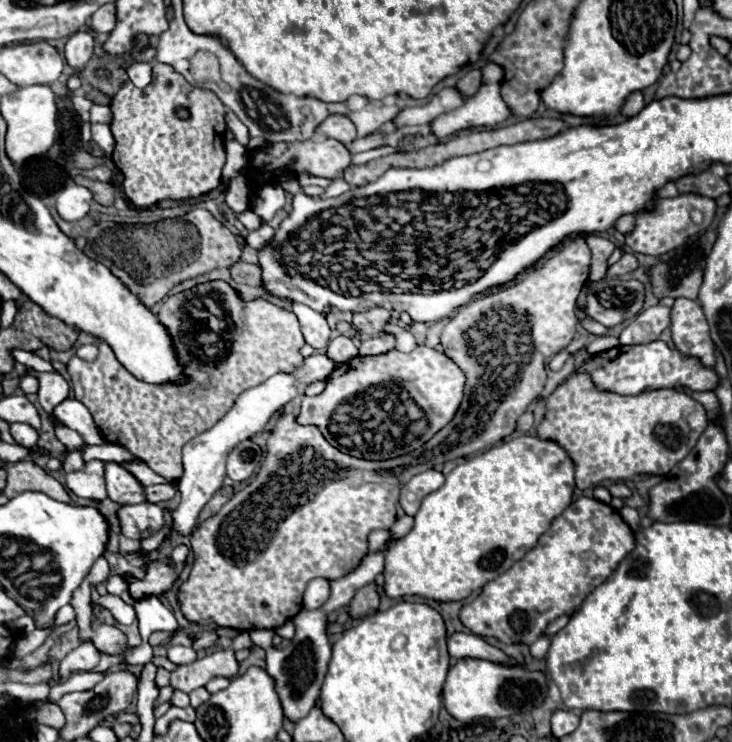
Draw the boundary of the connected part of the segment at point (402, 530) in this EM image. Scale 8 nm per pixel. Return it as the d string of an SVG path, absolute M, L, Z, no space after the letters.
M404 515L402 519L398 519L394 525L392 525L392 533L394 533L394 539L400 539L400 537L404 537L410 529L412 529L412 517L408 517L408 515Z

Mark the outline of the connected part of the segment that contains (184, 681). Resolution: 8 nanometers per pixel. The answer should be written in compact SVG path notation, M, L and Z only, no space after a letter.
M240 633L234 639L234 645L230 649L216 651L196 663L182 665L172 671L172 687L180 689L184 693L190 693L202 685L206 685L212 677L236 677L240 671L240 663L236 659L236 651L248 647L248 635Z

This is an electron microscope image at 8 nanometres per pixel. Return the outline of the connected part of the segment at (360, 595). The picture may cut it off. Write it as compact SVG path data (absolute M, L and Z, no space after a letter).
M366 585L364 589L360 589L354 597L352 597L352 603L350 603L350 613L352 615L366 615L366 613L372 613L376 611L378 607L378 593L374 589L374 585Z

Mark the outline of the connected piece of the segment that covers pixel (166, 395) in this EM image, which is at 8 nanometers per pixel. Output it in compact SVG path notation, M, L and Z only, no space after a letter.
M224 281L202 283L196 285L194 291L170 295L168 299L164 299L162 309L158 311L158 319L164 323L164 327L168 327L172 339L176 339L180 363L188 363L188 375L192 375L192 383L184 387L156 387L138 381L118 363L118 359L106 343L98 345L100 353L94 361L72 357L68 361L68 373L74 383L74 397L90 409L102 437L108 443L126 447L134 457L142 459L154 473L162 475L168 481L178 481L182 477L182 445L188 443L188 439L194 439L196 435L212 429L234 407L242 391L264 383L276 373L294 373L296 369L300 369L304 365L300 349L306 341L298 327L298 319L292 311L276 307L274 303L264 299L242 303L238 295L230 289L230 285Z

